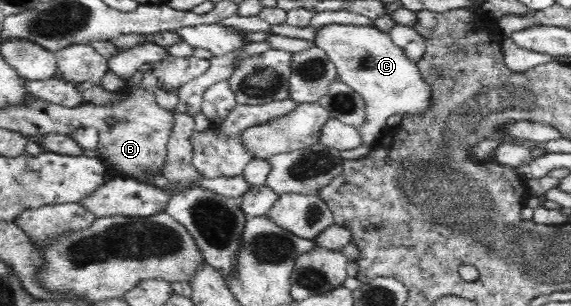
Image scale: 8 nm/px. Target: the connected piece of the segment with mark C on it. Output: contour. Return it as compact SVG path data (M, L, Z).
M330 24L322 27L315 40L336 65L340 80L350 85L366 102L367 121L357 128L363 143L354 150L340 152L344 161L370 154L388 129L391 116L421 115L432 108L431 86L422 78L418 63L392 41L389 33L376 26Z

